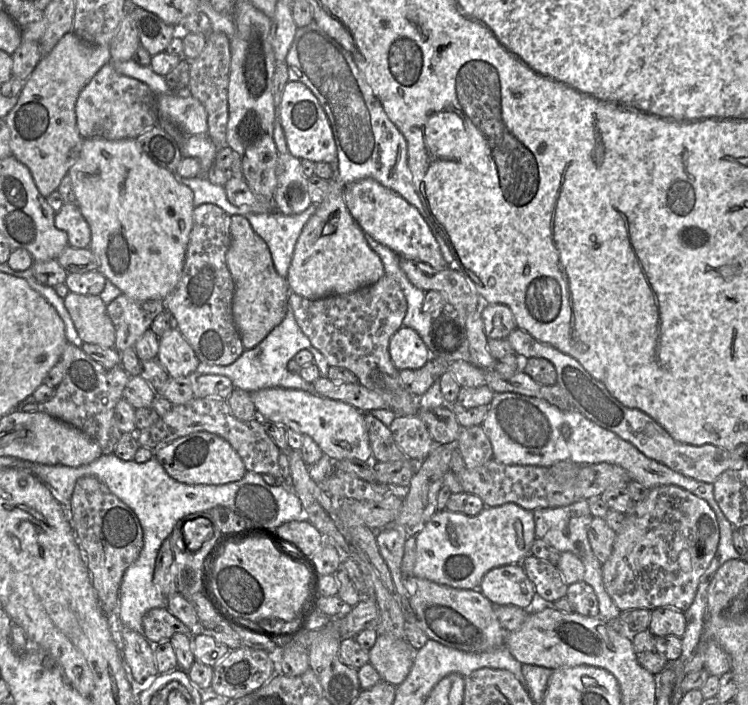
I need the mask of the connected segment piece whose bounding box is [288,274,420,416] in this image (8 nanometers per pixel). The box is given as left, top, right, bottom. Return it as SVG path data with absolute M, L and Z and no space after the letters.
M384 274L377 282L352 293L332 295L316 300L309 300L295 293L290 293L288 304L293 310L298 326L308 337L312 346L325 357L329 366L345 368L352 372L360 385L380 395L388 404L388 409L397 416L418 415L420 396L410 393L404 388L399 370L395 368L389 356L390 338L402 327L407 312L405 295L393 277Z

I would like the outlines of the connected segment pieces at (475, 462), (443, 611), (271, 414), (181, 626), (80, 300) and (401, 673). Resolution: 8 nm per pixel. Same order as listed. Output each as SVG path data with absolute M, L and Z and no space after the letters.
M482 425L461 427L455 447L459 450L466 468L475 468L493 459L492 445Z
M385 527L376 531L376 541L394 583L393 597L406 622L421 628L429 639L464 652L480 653L504 646L507 632L500 625L494 604L479 589L459 589L415 576L404 578L401 564L407 534L401 528Z
M267 388L250 393L258 416L311 437L322 452L335 461L373 459L364 413L354 406L316 393L287 388Z
M166 607L149 610L143 617L142 627L143 635L152 644L170 640L176 633L192 638L195 635L195 631L173 616Z
M69 292L63 298L77 333L84 343L113 348L115 327L108 315L107 305L99 295L83 295Z
M379 634L369 651L369 662L382 680L398 686L409 674L416 651L405 638Z

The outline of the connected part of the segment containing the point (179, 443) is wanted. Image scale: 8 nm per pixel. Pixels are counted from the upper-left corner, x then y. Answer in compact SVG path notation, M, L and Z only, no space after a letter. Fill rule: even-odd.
M206 431L180 437L152 451L168 475L184 484L222 485L241 480L247 472L242 459L229 442Z

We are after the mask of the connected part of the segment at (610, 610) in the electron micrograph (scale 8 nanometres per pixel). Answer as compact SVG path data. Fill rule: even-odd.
M580 500L567 506L535 509L533 510L533 516L535 536L537 538L546 541L560 553L565 551L572 552L582 561L585 567L583 581L588 583L596 594L599 617L606 621L617 618L621 611L605 590L602 577L602 564L594 555L587 535L588 526L593 518L588 501Z

